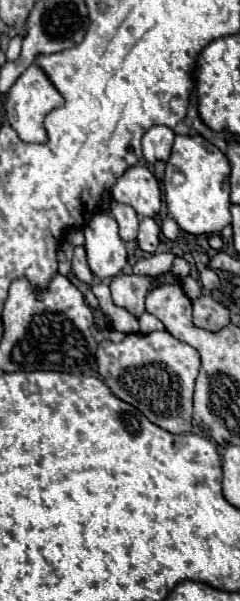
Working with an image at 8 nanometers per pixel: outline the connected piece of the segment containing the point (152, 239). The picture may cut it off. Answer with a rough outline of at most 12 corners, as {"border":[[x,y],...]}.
{"border":[[144,218],[138,248],[152,254],[160,244],[154,218]]}

